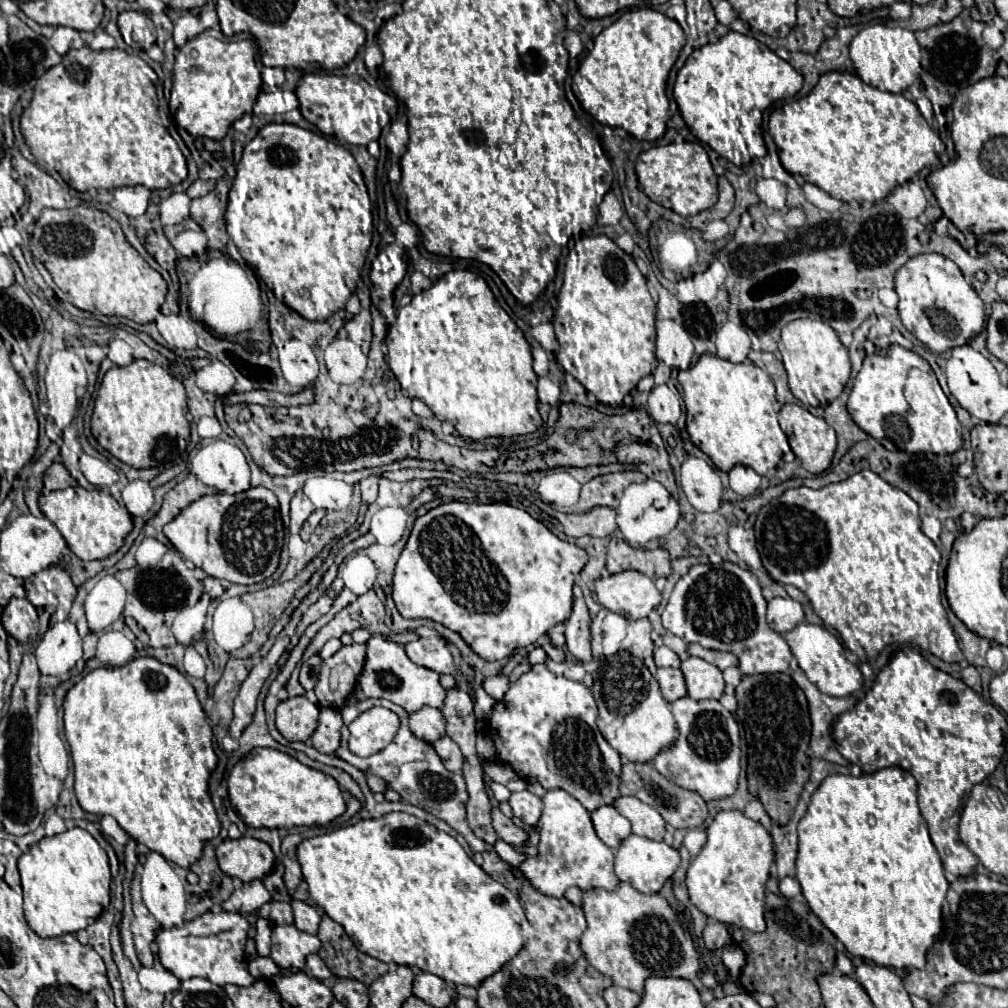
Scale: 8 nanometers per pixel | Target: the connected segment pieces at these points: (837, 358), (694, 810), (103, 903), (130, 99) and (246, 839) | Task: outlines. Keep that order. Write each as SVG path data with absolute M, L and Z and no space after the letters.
M810 318L790 322L781 330L778 350L788 372L789 388L803 405L824 408L842 394L850 378L850 358L838 334L828 324Z
M624 760L622 780L620 780L620 794L622 796L634 796L634 798L646 802L648 806L658 810L660 816L666 820L666 824L670 824L672 828L696 828L708 816L706 802L700 798L700 794L684 790L678 784L666 780L662 774L658 774L658 770L652 766L652 762L634 764L634 762Z
M72 828L32 844L18 860L24 888L24 916L42 938L74 934L90 926L110 902L110 866L104 848L88 830Z
M88 46L68 50L58 66L52 66L38 78L32 102L20 118L22 136L34 158L54 168L66 184L78 192L90 188L114 190L136 184L150 190L176 186L186 180L188 168L176 140L160 122L156 81L158 76L154 70L140 56L128 54L126 50L92 50Z
M242 836L238 840L226 838L216 848L216 858L224 874L228 874L230 878L240 878L242 882L264 878L274 864L270 846L250 836Z

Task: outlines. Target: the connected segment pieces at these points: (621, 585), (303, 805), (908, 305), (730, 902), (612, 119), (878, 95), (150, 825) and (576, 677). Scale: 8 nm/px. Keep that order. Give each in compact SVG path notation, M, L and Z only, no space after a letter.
M634 570L598 578L594 582L594 594L606 610L630 620L646 618L662 602L662 594L656 590L654 580Z
M256 748L232 768L228 774L228 798L236 814L250 828L324 826L346 808L342 790L334 778L274 748Z
M920 254L920 256L910 258L910 260L908 260L908 262L896 272L896 294L898 294L898 298L900 298L900 302L898 302L898 314L900 314L900 320L902 320L904 328L906 328L908 332L912 332L922 344L926 344L932 352L946 352L946 350L950 350L950 348L956 348L956 346L968 344L968 342L970 342L970 340L982 330L982 326L984 326L984 302L978 298L976 290L964 280L960 268L958 268L950 258L944 258L942 254Z
M722 810L706 828L708 842L694 858L686 874L690 900L708 916L728 926L762 932L764 922L764 886L770 878L770 866L776 858L770 832L740 810Z
M650 8L626 10L612 26L608 26L606 30L602 30L598 34L598 38L594 40L592 52L582 60L578 72L574 74L574 82L572 82L571 76L567 77L564 82L565 96L577 119L590 122L589 126L594 128L596 122L588 115L592 114L600 124L620 126L626 132L630 132L632 136L636 136L638 140L662 138L666 132L666 122L670 118L668 98L666 98L666 80L668 80L668 74L670 74L680 50L684 48L684 44L686 44L686 36L676 20Z
M828 72L818 80L808 96L784 102L782 108L776 108L770 114L768 128L778 146L782 166L792 176L800 176L806 182L816 184L842 202L880 202L896 186L916 176L924 166L938 164L940 154L945 151L940 136L926 124L912 100L902 94L882 92L862 82L856 74L846 72Z
M142 656L142 658L134 658L128 664L120 666L120 668L110 668L110 666L102 666L92 670L90 674L86 674L68 694L64 700L64 734L66 740L70 744L70 754L72 754L72 762L74 762L74 776L76 776L76 798L80 802L80 806L90 812L90 814L98 814L98 816L114 816L116 822L140 844L146 844L150 850L162 854L166 860L188 868L192 862L196 862L202 854L204 842L218 836L220 832L220 822L216 816L216 810L212 806L210 794L208 794L208 776L210 772L216 768L218 758L214 754L212 748L212 728L208 724L208 718L200 706L200 700L194 692L194 686L186 680L184 674L180 674L174 666L164 664L156 658L150 656Z
M547 658L544 664L551 672L574 681L583 682L583 678L586 675L583 664L575 660L567 659L563 662L557 663L550 658Z

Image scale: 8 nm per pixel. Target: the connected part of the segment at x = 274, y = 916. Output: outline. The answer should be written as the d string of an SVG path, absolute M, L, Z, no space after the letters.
M274 902L272 904L272 912L270 912L270 920L275 925L293 924L291 904L287 902Z

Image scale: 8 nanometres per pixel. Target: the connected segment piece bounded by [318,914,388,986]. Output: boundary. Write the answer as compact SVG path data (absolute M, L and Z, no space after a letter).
M326 914L322 916L318 938L322 940L318 954L338 978L352 978L368 986L378 976L388 972L388 964L360 952L346 936L344 928L338 922L330 920Z

